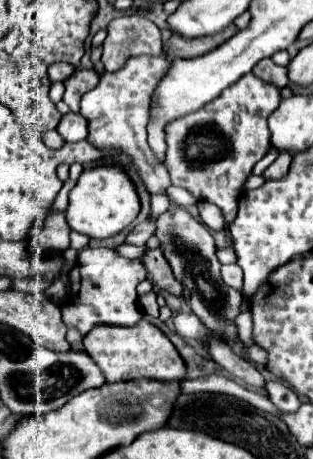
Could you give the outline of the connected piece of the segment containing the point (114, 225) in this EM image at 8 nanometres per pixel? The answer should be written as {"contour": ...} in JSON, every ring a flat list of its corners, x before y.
{"contour":[[96,165,82,171,76,187,70,191,66,219,70,227,90,239,106,239,128,227,140,213,140,197,128,169,122,165]]}

